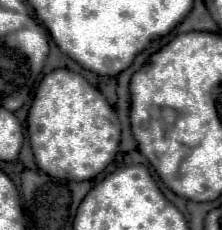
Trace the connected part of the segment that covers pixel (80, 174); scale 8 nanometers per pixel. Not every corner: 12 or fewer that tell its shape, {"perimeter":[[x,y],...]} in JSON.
{"perimeter":[[46,74],[28,114],[40,170],[92,180],[120,120],[80,74]]}

